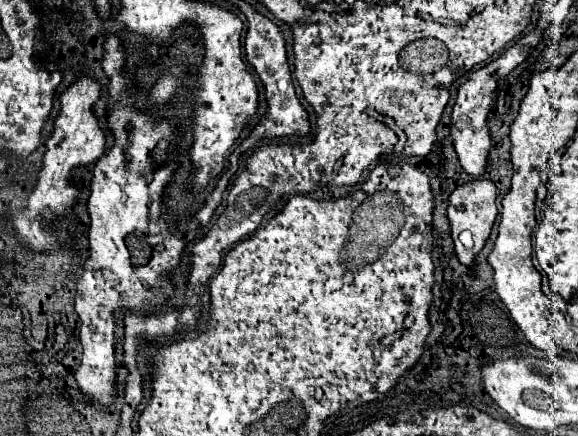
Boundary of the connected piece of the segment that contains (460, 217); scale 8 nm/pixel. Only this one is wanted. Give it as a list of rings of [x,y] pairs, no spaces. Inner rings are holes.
[[[474,180],[474,182],[468,182],[464,186],[458,186],[452,194],[450,194],[450,206],[448,206],[448,220],[450,220],[450,226],[452,226],[452,238],[454,238],[454,250],[456,250],[456,256],[458,260],[468,266],[472,272],[474,272],[474,264],[476,264],[476,256],[478,252],[484,248],[490,232],[492,232],[492,226],[494,226],[494,220],[496,220],[496,188],[490,180]],[[460,230],[470,230],[472,236],[474,236],[474,248],[472,250],[466,250],[462,246],[462,242],[458,240],[458,234]]]

